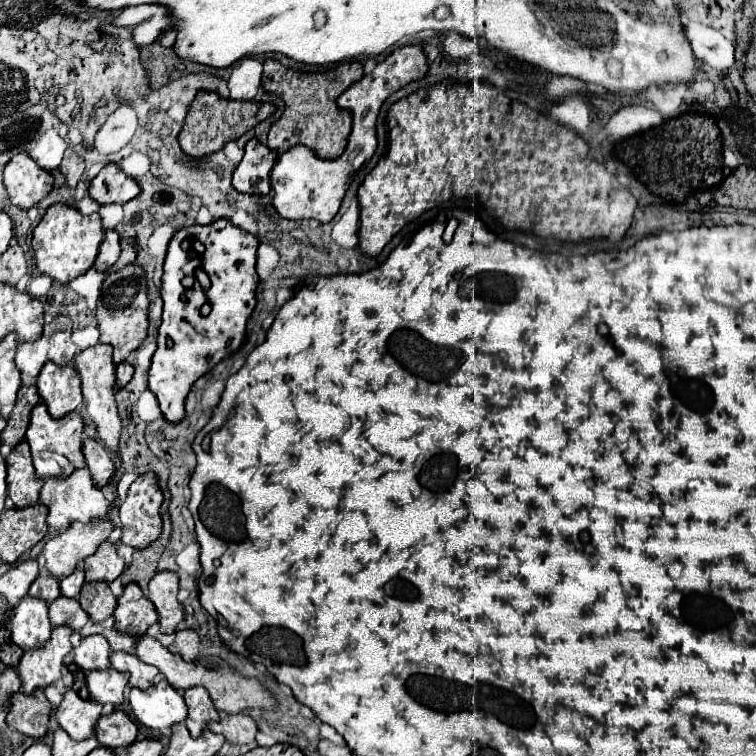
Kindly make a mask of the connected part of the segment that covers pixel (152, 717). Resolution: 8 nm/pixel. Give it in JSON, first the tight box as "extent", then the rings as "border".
{"extent":[130,678,186,730],"border":[[[166,678],[154,682],[148,690],[132,688],[130,706],[136,720],[152,730],[172,728],[186,720],[184,698]]]}

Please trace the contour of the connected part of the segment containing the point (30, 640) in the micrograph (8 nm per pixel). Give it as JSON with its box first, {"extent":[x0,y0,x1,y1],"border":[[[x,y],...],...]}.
{"extent":[10,596,52,648],"border":[[[24,596],[10,618],[12,640],[20,648],[36,648],[48,640],[52,634],[52,624],[48,620],[48,604],[40,598]]]}

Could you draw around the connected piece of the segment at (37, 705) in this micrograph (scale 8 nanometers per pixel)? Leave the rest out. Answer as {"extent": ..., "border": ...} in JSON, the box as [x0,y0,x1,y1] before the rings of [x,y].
{"extent":[6,688,50,738],"border":[[[40,688],[34,690],[34,694],[16,692],[10,698],[10,708],[6,722],[32,738],[42,738],[48,730],[48,716],[50,716],[50,702],[46,700],[44,692]]]}

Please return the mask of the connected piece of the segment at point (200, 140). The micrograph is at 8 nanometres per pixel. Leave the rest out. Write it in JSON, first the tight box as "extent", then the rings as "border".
{"extent":[180,92,258,158],"border":[[[200,92],[188,108],[186,122],[180,130],[180,148],[192,158],[202,158],[206,154],[218,152],[226,142],[238,140],[244,132],[252,130],[258,124],[258,102],[238,102],[220,98],[216,92]]]}

